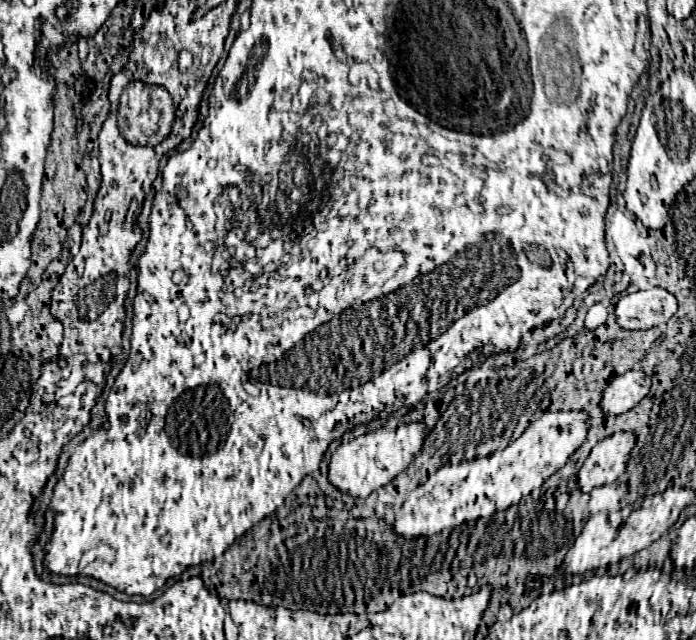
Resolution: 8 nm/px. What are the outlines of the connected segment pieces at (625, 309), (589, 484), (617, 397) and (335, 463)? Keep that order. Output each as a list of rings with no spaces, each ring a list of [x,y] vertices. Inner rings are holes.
[[[661,287],[623,295],[615,307],[621,329],[651,329],[667,323],[677,313],[677,299]]]
[[[625,431],[601,439],[577,471],[579,491],[589,493],[591,489],[601,487],[605,483],[613,483],[619,475],[623,475],[633,445],[635,435]]]
[[[631,369],[625,375],[615,377],[601,393],[599,407],[603,413],[609,417],[621,415],[629,409],[633,409],[647,393],[651,387],[651,377],[647,377],[639,369]]]
[[[409,423],[399,425],[395,429],[377,429],[373,433],[365,433],[361,437],[351,439],[349,443],[341,443],[329,461],[329,483],[335,485],[341,493],[349,493],[353,497],[369,497],[379,487],[385,487],[393,481],[413,457],[421,451],[425,439],[425,425],[423,423]]]

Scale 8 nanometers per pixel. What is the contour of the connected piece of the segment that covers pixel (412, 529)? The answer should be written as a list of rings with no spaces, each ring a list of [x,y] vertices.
[[[583,411],[545,413],[505,449],[495,451],[489,457],[461,461],[455,467],[441,467],[429,475],[427,483],[409,493],[401,511],[391,523],[391,529],[403,539],[417,539],[421,535],[437,535],[443,529],[453,529],[467,521],[477,521],[481,517],[491,517],[497,511],[505,511],[513,503],[519,503],[523,493],[531,493],[533,489],[541,487],[547,477],[565,465],[565,461],[587,437],[589,427],[585,421],[587,415]]]

